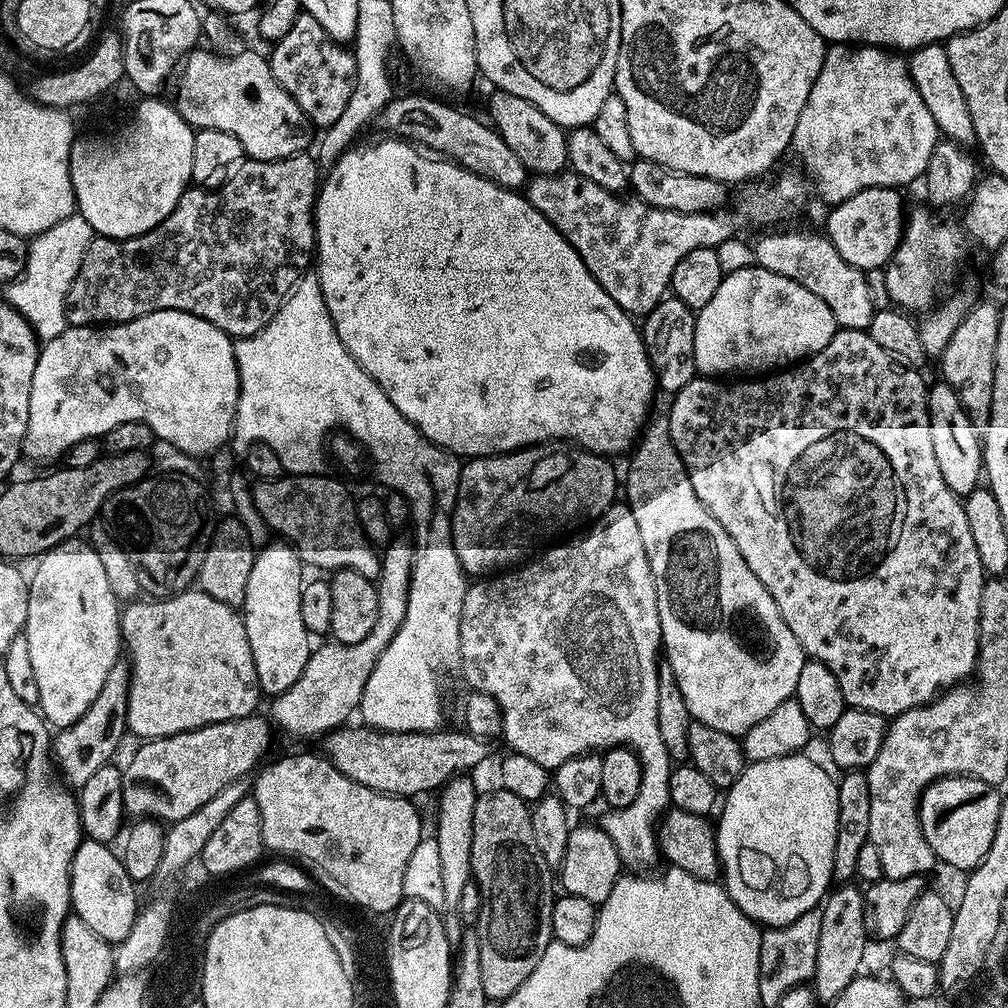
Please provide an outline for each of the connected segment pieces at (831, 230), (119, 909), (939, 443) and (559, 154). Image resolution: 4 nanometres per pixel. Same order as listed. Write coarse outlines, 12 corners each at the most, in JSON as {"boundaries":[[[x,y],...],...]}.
{"boundaries":[[[867,188],[827,209],[827,238],[850,266],[883,269],[906,207]],[[106,844],[72,859],[71,911],[118,946],[136,921],[138,884]],[[949,384],[929,387],[934,458],[946,486],[982,480],[981,433]],[[499,90],[490,123],[529,173],[569,167],[565,129],[534,102]]]}

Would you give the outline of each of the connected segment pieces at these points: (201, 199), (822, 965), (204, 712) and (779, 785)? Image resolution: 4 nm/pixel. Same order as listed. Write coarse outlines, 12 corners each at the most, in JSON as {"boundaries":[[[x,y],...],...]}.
{"boundaries":[[[249,160],[93,235],[73,328],[158,310],[258,334],[316,250],[322,172]],[[833,887],[810,984],[824,1006],[861,975],[864,893]],[[199,590],[120,613],[128,732],[253,715],[243,615]],[[749,763],[714,824],[722,886],[765,929],[833,883],[837,781]]]}

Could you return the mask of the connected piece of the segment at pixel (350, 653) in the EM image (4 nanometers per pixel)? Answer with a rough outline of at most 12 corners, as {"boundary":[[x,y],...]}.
{"boundary":[[383,545],[378,622],[362,642],[313,647],[271,701],[288,736],[351,721],[382,650],[406,618],[416,549]]}

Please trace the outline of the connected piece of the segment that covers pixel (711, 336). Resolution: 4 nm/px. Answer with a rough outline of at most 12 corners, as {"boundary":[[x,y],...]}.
{"boundary":[[727,273],[695,319],[696,371],[772,374],[838,331],[806,286]]}

